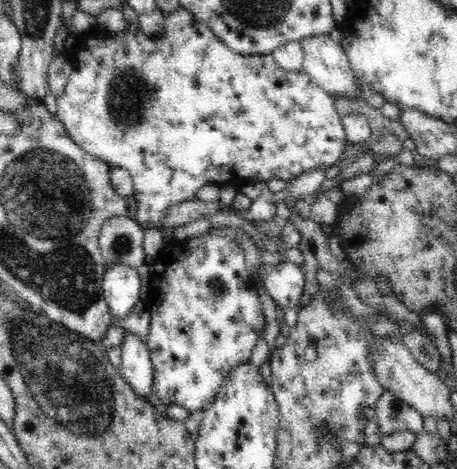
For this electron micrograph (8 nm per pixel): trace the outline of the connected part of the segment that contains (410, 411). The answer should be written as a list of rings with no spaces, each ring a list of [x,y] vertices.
[[[383,390],[372,408],[375,410],[375,418],[381,435],[392,434],[397,430],[416,434],[423,431],[424,417],[421,412],[406,404],[389,390]]]

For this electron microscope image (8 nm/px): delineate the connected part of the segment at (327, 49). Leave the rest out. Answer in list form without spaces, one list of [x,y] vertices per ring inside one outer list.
[[[328,35],[302,41],[304,60],[302,72],[309,74],[314,82],[334,96],[361,97],[351,64],[341,44]]]

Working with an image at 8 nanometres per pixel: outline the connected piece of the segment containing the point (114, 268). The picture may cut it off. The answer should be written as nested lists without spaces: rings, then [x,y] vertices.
[[[114,263],[105,269],[103,293],[110,316],[124,318],[140,300],[140,287],[140,276],[136,269],[120,263]]]

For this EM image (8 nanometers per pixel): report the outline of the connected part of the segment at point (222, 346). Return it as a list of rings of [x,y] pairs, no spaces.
[[[208,236],[208,238],[198,238],[198,240],[192,240],[188,242],[188,248],[186,250],[170,250],[168,252],[168,260],[166,260],[166,268],[158,274],[157,278],[151,280],[150,289],[147,291],[147,297],[145,304],[147,310],[150,311],[150,325],[148,330],[147,340],[145,341],[148,350],[150,351],[150,358],[153,370],[152,381],[152,396],[158,398],[160,402],[163,402],[168,407],[172,404],[178,404],[182,406],[190,413],[194,413],[200,410],[202,407],[206,407],[207,403],[214,398],[215,392],[218,391],[223,379],[226,378],[227,372],[232,367],[238,366],[239,363],[249,362],[250,355],[252,354],[252,348],[256,346],[258,338],[262,336],[264,332],[264,325],[266,324],[266,317],[264,317],[264,308],[262,307],[262,300],[256,291],[256,281],[248,274],[246,266],[244,266],[244,250],[240,248],[240,244],[236,244],[234,240],[230,238],[224,238],[224,236]]]

